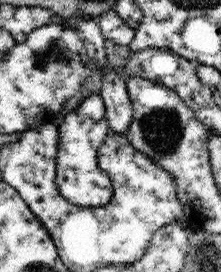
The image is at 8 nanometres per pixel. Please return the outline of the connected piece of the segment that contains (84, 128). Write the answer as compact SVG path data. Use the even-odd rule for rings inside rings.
M100 93L91 94L72 112L67 113L59 128L59 150L56 158L56 182L60 195L68 204L101 207L111 202L113 186L109 176L97 164L98 149L111 134L106 107Z

